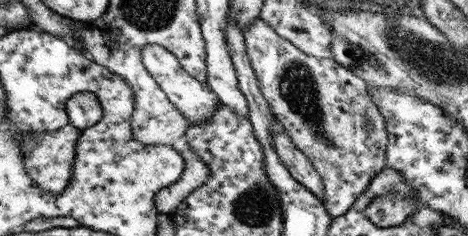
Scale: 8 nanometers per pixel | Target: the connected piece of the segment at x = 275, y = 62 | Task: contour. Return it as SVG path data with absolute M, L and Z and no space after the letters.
M260 17L246 29L244 37L246 52L253 64L262 93L269 102L270 111L286 129L291 142L301 149L322 177L327 214L331 219L346 216L354 201L370 187L371 180L387 166L386 149L389 147L389 133L385 119L366 85L366 79L359 78L353 70L345 69L331 58L319 59L303 53L293 42L279 37L273 26Z

